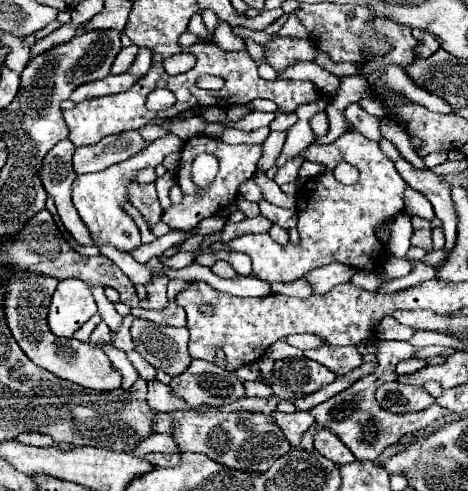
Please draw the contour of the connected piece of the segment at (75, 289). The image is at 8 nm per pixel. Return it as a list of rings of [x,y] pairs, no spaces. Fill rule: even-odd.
[[[65,279],[53,293],[47,325],[57,337],[69,339],[85,321],[97,313],[91,289],[79,279]]]

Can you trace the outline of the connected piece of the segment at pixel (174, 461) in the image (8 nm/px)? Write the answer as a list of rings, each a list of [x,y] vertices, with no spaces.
[[[151,453],[143,457],[147,463],[157,465],[157,467],[177,467],[181,463],[181,455],[165,455],[165,453]]]

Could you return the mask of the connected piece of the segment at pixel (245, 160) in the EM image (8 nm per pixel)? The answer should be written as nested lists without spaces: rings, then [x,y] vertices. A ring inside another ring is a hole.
[[[193,137],[191,141],[185,141],[183,151],[181,151],[181,165],[179,165],[179,171],[177,171],[177,183],[179,183],[179,187],[183,191],[183,201],[179,205],[171,205],[163,213],[161,219],[171,229],[179,229],[179,231],[197,227],[199,221],[203,221],[205,217],[211,217],[213,213],[217,213],[219,209],[231,205],[237,199],[239,185],[253,177],[253,173],[257,171],[257,161],[259,159],[261,159],[261,145],[227,145],[221,139],[209,139],[209,137]],[[197,151],[199,153],[203,153],[203,151],[217,151],[219,173],[217,173],[217,179],[211,183],[211,187],[207,191],[197,191],[195,183],[191,181],[191,163],[199,155]]]

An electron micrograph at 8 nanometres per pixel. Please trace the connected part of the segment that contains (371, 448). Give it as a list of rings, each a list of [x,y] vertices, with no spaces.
[[[379,341],[377,343],[379,351],[377,351],[377,369],[359,379],[357,383],[353,383],[349,389],[341,391],[339,395],[323,401],[321,405],[313,407],[309,413],[315,417],[315,423],[329,429],[331,433],[335,433],[349,449],[351,453],[357,457],[357,459],[369,459],[369,461],[377,461],[379,453],[397,443],[405,433],[415,433],[415,431],[421,431],[425,429],[427,425],[431,425],[435,419],[441,419],[445,415],[449,415],[449,411],[443,411],[443,407],[439,405],[431,405],[429,409],[425,411],[417,411],[417,413],[403,413],[403,415],[395,415],[395,413],[389,413],[389,411],[383,411],[377,403],[375,403],[375,389],[381,384],[390,381],[396,381],[394,378],[395,365],[401,361],[401,359],[409,359],[413,357],[413,347],[405,341]]]

